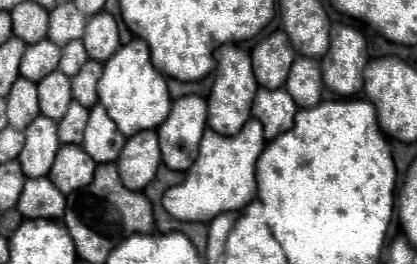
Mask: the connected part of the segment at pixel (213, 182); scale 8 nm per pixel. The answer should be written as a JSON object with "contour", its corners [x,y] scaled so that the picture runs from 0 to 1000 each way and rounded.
{"contour":[[[609,443],[590,458],[580,496],[561,519],[532,519],[513,504],[513,489],[494,481],[489,519],[480,534],[480,580],[465,625],[451,640],[441,693],[408,708],[393,731],[388,754],[393,792],[432,837],[480,837],[480,845],[504,845],[523,807],[580,792],[580,777],[595,777],[614,746],[609,625],[628,564],[633,564],[628,466]]]}

